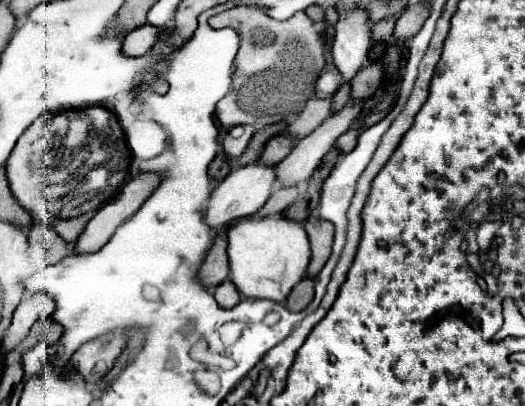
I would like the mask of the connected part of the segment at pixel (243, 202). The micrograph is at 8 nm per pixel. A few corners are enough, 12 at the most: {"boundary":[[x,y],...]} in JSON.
{"boundary":[[274,168],[232,170],[210,194],[212,230],[268,200]]}

